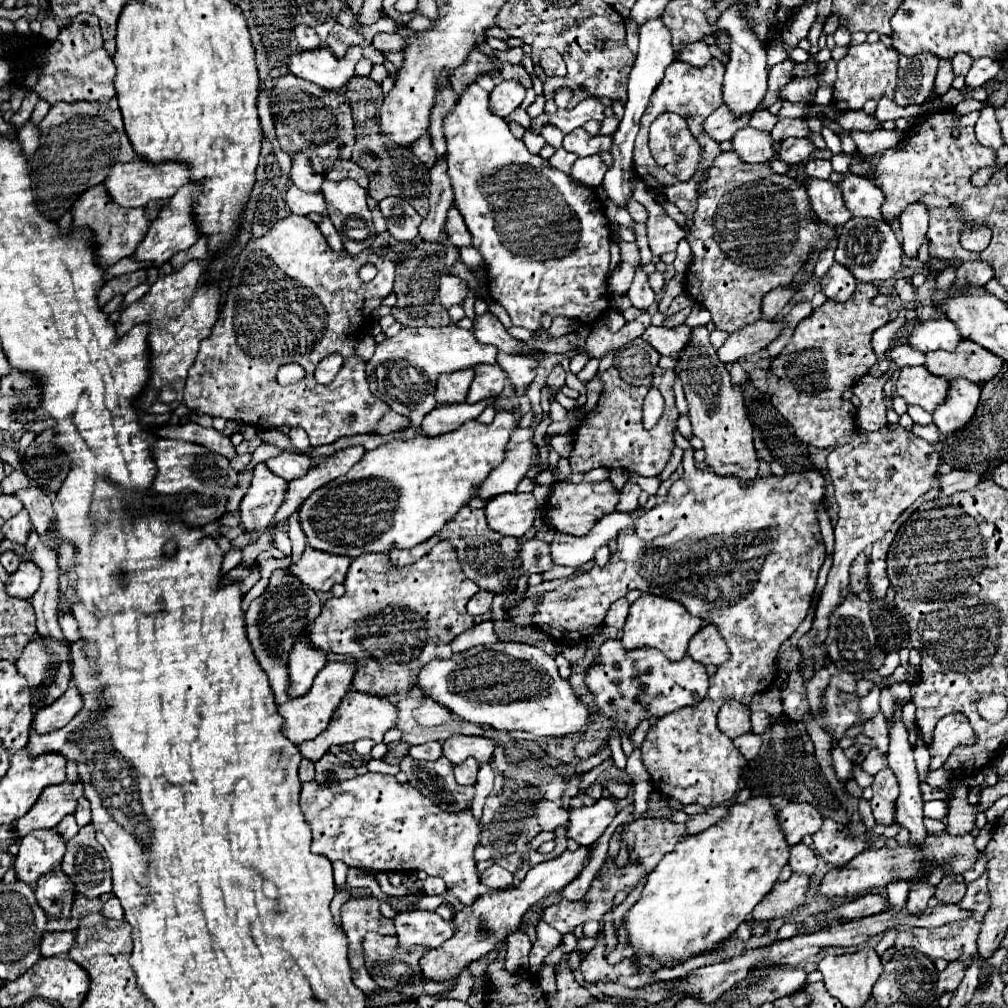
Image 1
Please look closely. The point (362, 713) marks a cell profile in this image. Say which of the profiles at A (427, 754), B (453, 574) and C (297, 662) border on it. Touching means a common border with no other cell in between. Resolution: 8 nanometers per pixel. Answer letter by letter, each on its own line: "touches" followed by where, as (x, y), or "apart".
A: apart
B: touches (369, 692)
C: apart

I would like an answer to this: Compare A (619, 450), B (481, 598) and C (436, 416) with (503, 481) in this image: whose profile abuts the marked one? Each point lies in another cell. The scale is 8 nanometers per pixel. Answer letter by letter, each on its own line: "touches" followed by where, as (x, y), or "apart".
A: apart
B: apart
C: apart

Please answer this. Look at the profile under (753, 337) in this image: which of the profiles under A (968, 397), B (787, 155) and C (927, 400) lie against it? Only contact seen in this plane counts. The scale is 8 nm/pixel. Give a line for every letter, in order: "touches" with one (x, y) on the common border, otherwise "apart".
A: apart
B: apart
C: apart

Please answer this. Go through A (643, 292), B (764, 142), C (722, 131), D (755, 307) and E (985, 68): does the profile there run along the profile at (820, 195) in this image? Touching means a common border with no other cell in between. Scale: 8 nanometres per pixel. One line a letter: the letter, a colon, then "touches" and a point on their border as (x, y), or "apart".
A: apart
B: apart
C: apart
D: touches (814, 212)
E: apart

